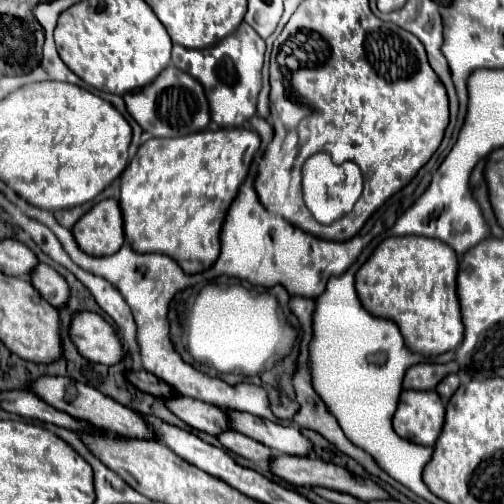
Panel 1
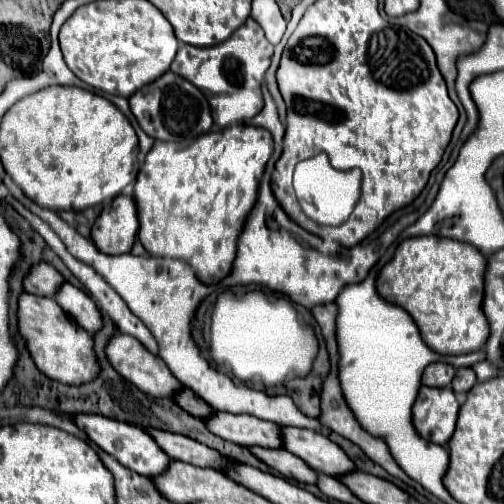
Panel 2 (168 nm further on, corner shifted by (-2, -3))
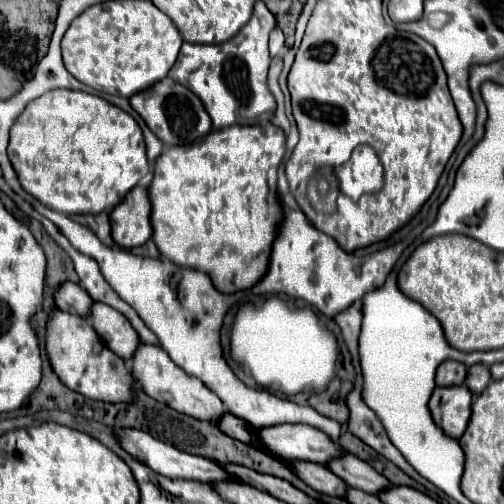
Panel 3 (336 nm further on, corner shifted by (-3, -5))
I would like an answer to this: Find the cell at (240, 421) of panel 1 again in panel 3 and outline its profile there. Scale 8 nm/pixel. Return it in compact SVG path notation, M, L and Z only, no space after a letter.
M345 452L345 458L337 458L337 462L329 462L327 466L335 470L335 474L339 474L351 488L365 490L367 494L377 496L391 488L391 482L385 476L349 452Z

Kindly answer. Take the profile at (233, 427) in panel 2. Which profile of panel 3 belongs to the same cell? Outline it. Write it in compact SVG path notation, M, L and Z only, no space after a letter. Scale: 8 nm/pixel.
M281 424L259 430L261 444L279 458L329 464L343 456L343 448L323 430L309 424Z

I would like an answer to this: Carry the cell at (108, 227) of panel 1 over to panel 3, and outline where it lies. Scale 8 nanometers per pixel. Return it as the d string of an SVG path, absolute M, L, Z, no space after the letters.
M135 186L111 212L113 238L121 248L135 248L145 244L151 234L151 200L143 186Z

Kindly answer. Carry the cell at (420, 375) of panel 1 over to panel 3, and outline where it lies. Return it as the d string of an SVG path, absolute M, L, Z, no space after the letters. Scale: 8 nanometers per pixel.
M445 360L437 368L437 386L453 386L463 384L467 376L467 366L457 360Z

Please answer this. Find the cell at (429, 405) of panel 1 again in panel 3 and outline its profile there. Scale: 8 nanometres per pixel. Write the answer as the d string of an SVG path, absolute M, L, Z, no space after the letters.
M467 386L437 388L431 396L429 408L437 426L451 438L461 438L471 418L473 394Z

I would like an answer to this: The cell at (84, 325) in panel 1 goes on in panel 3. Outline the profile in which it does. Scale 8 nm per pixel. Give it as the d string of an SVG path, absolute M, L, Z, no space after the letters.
M141 344L133 358L133 374L135 374L141 390L147 396L151 396L151 398L171 406L173 410L179 410L179 412L191 416L191 418L219 424L221 416L229 412L227 406L219 400L219 396L215 396L215 392L211 392L207 386L203 386L203 382L199 378L179 370L179 366L167 356L167 352L161 346Z

